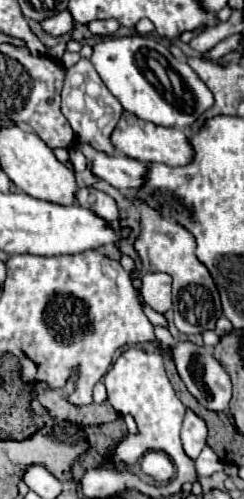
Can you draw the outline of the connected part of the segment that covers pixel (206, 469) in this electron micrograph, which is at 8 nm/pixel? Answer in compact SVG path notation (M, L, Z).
M204 448L202 452L200 452L200 456L198 456L198 460L196 460L196 472L198 472L198 476L202 478L202 476L210 476L210 474L214 474L214 472L218 472L218 470L222 470L224 466L222 466L222 462L218 460L218 456L214 454L214 450L212 448Z

